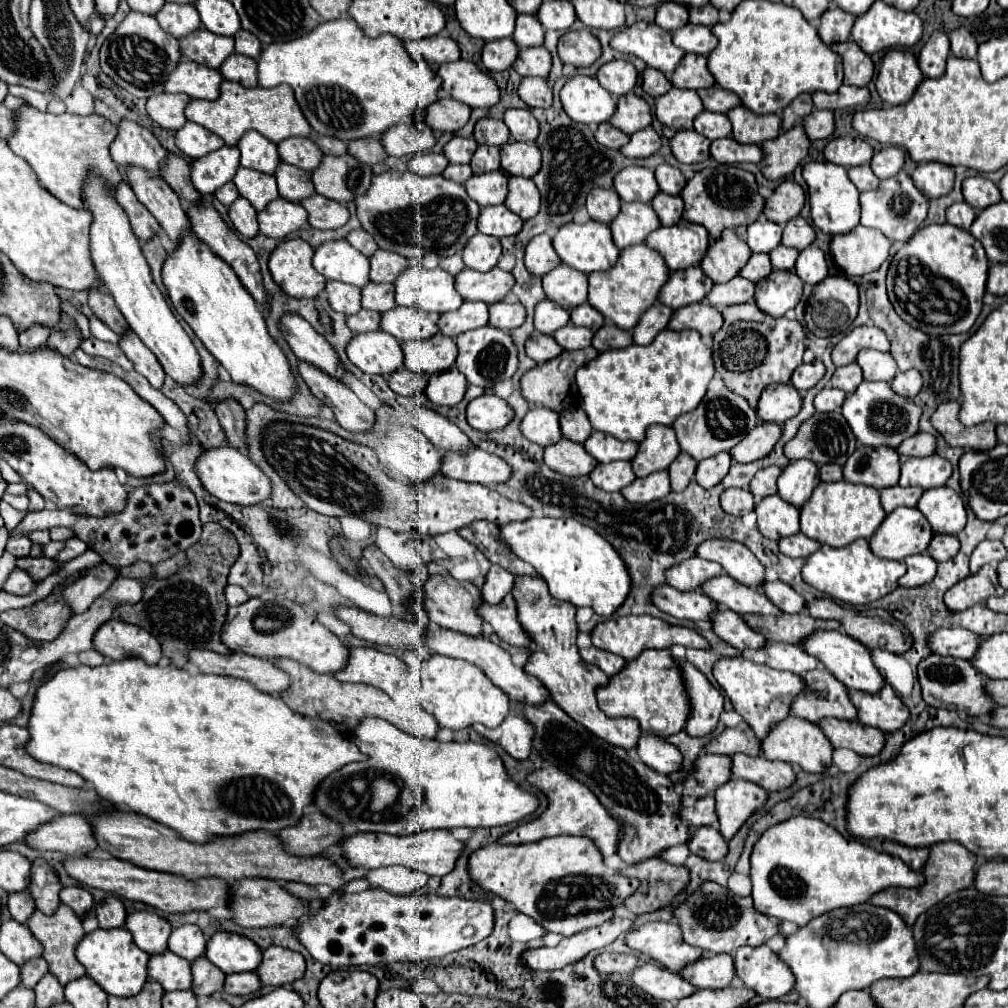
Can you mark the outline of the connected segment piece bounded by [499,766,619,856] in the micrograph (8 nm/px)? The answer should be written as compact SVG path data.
M545 766L541 770L535 770L525 780L531 786L539 788L549 798L547 812L543 812L539 818L535 818L535 820L531 820L527 824L519 824L511 832L503 834L499 838L501 844L537 842L537 840L547 838L547 836L585 836L585 838L591 838L595 842L595 846L601 850L603 856L615 854L617 840L619 840L619 822L615 822L607 814L607 810L599 804L597 796L591 794L591 790L585 784L577 782L571 776L565 776L565 772L557 770L555 766Z

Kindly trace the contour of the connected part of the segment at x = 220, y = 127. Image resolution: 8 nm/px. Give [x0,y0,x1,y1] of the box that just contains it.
[185,80,311,146]

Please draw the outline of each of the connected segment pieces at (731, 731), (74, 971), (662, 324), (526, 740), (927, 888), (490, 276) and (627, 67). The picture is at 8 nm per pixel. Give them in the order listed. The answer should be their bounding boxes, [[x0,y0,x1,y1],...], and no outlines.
[[703,722,761,756],[27,904,87,986],[633,302,675,344],[473,714,533,760],[871,840,975,926],[455,268,513,304],[597,60,637,96]]

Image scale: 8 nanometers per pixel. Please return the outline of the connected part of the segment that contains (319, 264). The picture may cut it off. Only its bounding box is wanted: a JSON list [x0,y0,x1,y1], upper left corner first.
[313,240,369,288]

